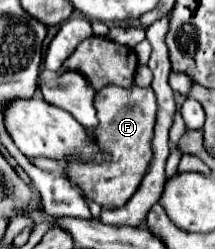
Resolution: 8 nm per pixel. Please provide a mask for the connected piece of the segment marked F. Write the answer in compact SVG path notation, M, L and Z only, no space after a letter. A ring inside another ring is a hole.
M109 84L107 88L97 90L95 94L95 110L99 124L95 128L87 128L91 136L95 136L95 144L111 156L111 160L93 162L93 160L69 160L65 162L67 180L79 188L85 200L97 202L101 208L119 208L127 204L127 200L137 190L147 164L151 160L151 136L155 126L155 94L151 88L119 88Z

